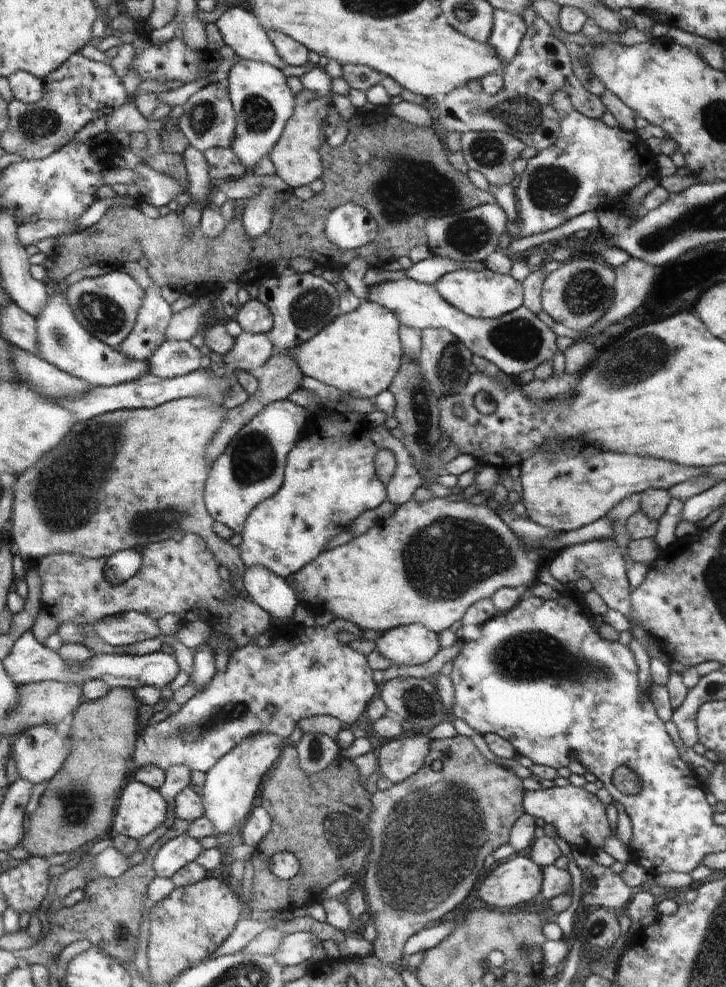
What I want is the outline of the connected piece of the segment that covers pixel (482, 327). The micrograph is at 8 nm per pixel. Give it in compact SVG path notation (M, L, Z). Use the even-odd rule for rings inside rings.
M410 277L372 285L367 290L367 300L392 311L400 324L418 332L422 329L445 328L458 337L472 354L478 354L496 364L503 374L512 378L517 378L518 374L526 370L534 370L541 362L552 359L557 350L555 332L526 307L495 319L471 317L448 304L434 285L415 281Z

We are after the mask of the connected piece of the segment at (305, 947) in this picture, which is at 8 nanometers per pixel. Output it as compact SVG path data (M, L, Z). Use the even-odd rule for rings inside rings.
M310 931L288 933L272 956L284 966L300 964L312 959L312 952L319 942Z

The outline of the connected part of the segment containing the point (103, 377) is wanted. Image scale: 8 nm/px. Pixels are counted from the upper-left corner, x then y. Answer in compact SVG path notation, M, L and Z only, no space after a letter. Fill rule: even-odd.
M64 293L50 294L38 316L39 357L72 376L81 378L96 387L109 387L134 380L147 372L148 361L126 358L120 351L112 350L107 344L91 335L73 315L74 309Z

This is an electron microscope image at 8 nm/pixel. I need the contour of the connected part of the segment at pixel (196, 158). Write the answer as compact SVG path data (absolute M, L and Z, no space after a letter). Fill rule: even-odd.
M189 145L181 154L184 168L187 170L189 180L189 193L192 199L199 198L205 201L213 195L208 165L202 151Z

